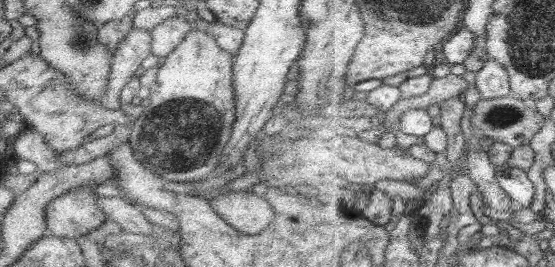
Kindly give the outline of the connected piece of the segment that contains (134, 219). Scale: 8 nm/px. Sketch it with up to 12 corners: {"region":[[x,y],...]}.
{"region":[[97,195],[96,206],[124,231],[153,235],[153,224],[125,199]]}

